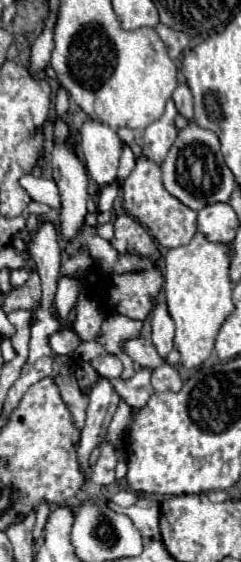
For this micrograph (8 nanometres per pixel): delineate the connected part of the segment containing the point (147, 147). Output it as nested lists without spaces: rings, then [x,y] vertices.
[[[169,101],[163,117],[157,119],[153,125],[149,125],[143,133],[143,155],[157,165],[163,163],[173,141],[177,139],[177,129],[173,125],[175,115],[177,115],[175,103]]]

